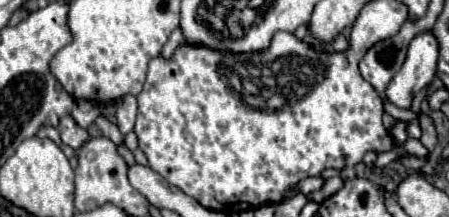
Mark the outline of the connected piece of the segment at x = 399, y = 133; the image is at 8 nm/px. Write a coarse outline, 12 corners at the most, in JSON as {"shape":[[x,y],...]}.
{"shape":[[396,120],[390,128],[394,142],[400,146],[406,142],[406,122]]}

